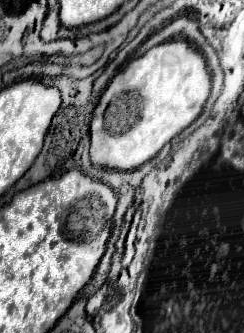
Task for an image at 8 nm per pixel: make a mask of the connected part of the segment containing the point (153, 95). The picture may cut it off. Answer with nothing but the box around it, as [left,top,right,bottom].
[89,39,211,171]

